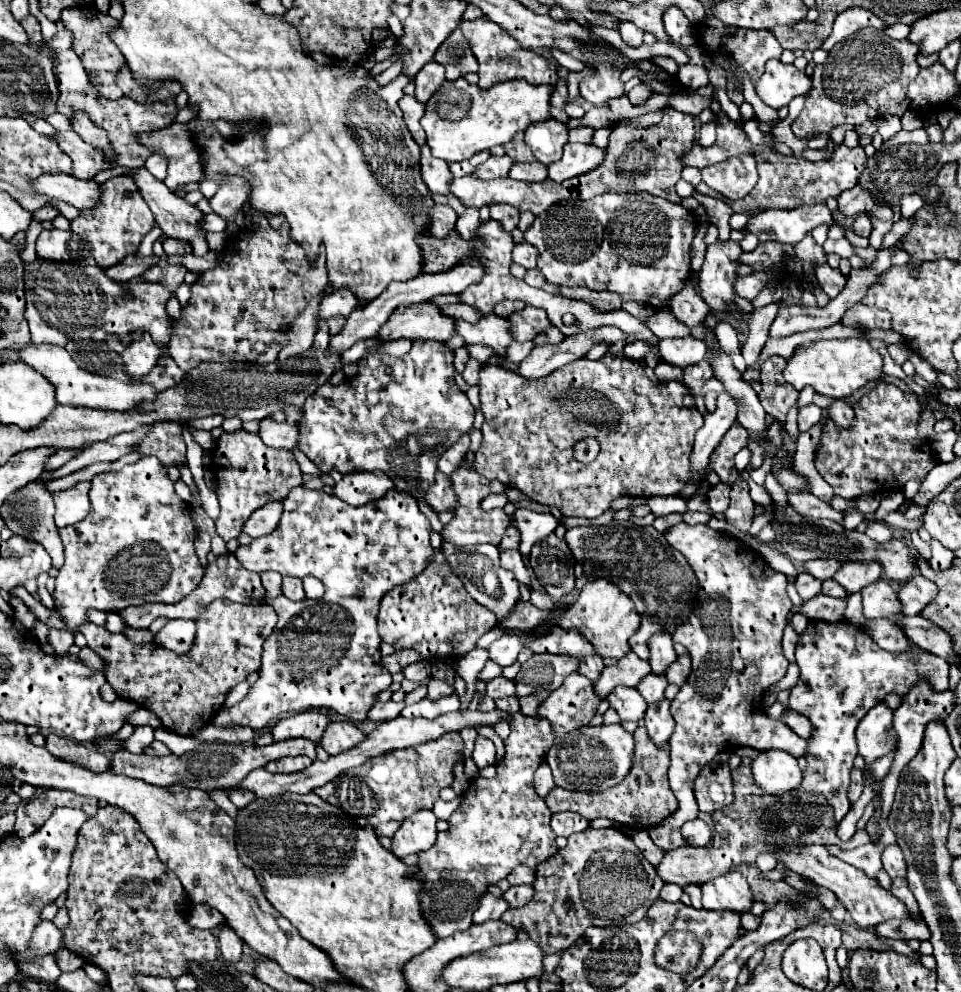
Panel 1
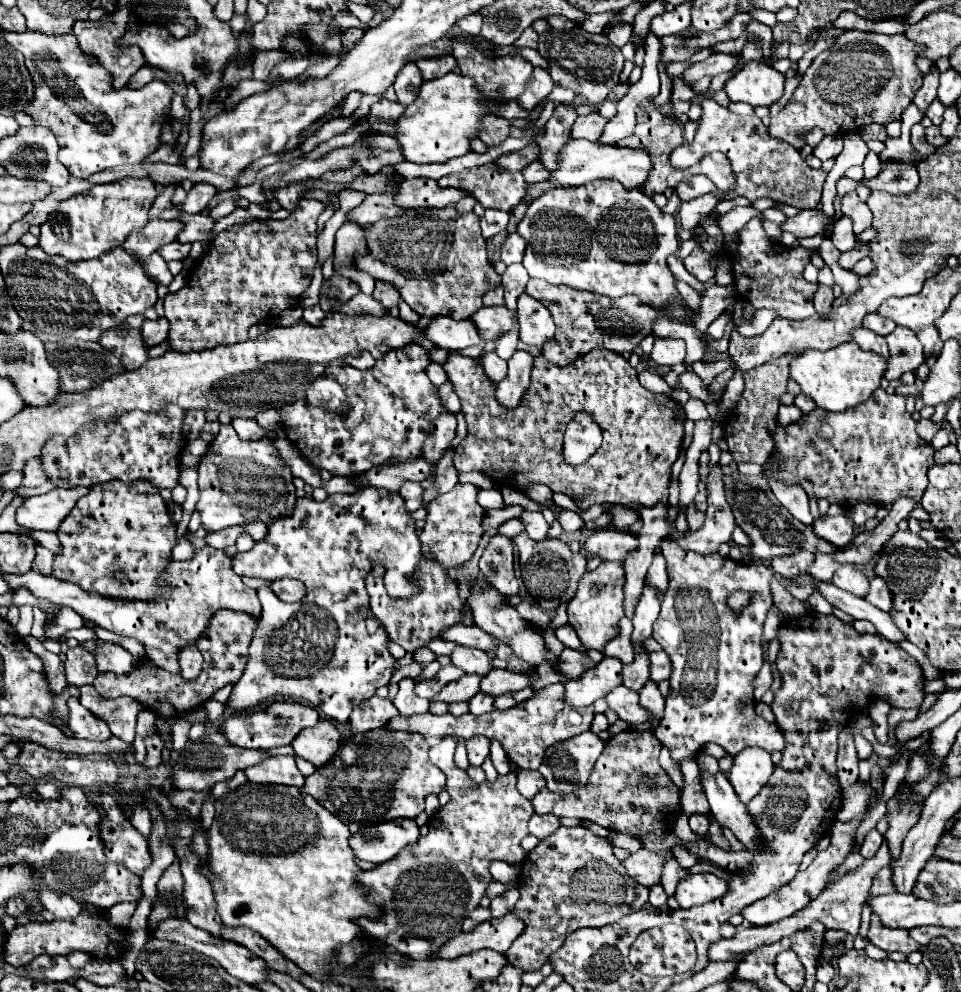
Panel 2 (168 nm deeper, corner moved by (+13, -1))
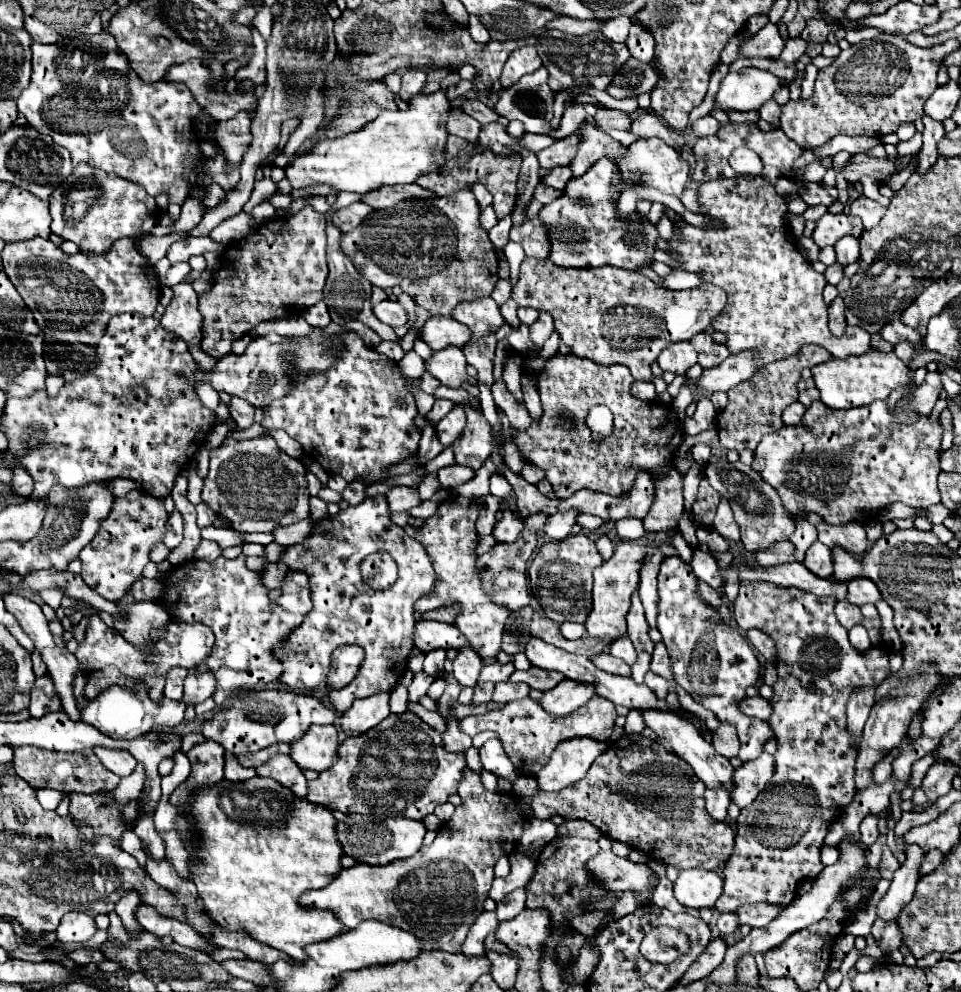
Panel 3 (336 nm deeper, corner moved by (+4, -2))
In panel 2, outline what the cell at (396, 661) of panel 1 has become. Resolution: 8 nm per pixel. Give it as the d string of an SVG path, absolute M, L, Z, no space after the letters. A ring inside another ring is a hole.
M421 648L421 650L415 650L413 652L413 662L417 664L423 664L423 666L429 666L431 662L435 662L437 656L429 650L429 648Z

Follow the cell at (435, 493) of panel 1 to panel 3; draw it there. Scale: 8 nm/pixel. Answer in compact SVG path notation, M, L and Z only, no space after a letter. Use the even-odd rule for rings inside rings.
M404 485L392 487L386 493L386 501L388 501L392 511L408 511L420 503L416 487L404 487Z

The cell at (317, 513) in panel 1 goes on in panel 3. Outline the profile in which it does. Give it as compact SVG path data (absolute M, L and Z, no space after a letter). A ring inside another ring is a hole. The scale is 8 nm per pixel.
M372 497L362 501L356 507L348 507L346 511L340 511L336 517L326 517L314 525L314 531L310 537L306 537L304 543L288 547L284 557L280 559L294 571L304 571L310 577L312 585L313 608L308 613L300 627L290 633L286 639L286 645L282 645L276 653L278 659L284 665L284 673L280 677L280 683L286 689L326 689L326 675L330 671L330 655L338 645L354 643L360 645L366 653L364 663L358 671L358 679L340 691L328 691L330 705L344 713L350 709L350 705L356 699L364 699L376 693L392 691L396 683L400 681L402 673L406 671L406 661L410 655L412 645L412 633L414 633L414 601L428 593L434 587L434 569L428 559L426 549L414 539L408 537L406 531L398 525L394 525L388 517L390 509L386 505L386 497ZM376 551L388 551L394 555L394 561L398 565L398 581L388 591L374 591L370 585L366 585L360 577L360 561Z

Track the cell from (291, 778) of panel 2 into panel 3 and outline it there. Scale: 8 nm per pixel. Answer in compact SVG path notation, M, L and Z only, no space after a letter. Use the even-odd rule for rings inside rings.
M274 755L266 765L256 767L256 773L262 777L272 777L292 791L294 797L306 797L306 777L302 769L290 759L290 755Z

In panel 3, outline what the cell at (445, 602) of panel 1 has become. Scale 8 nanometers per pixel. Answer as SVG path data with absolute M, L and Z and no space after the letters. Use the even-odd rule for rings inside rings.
M374 553L360 565L361 576L372 589L388 589L398 579L395 561L388 553Z

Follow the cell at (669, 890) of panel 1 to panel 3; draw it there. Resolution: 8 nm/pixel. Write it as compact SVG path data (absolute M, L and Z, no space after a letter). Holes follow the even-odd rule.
M666 877L660 879L656 891L654 891L654 897L652 897L652 903L658 905L658 907L664 907L672 913L680 913L680 911L688 911L682 903L678 903L672 895L672 881L668 881Z

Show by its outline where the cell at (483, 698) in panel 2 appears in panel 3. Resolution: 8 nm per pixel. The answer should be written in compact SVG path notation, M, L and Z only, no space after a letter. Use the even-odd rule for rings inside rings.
M482 683L482 685L478 685L478 687L474 687L474 697L472 697L472 701L476 703L476 705L480 705L480 703L488 703L490 699L492 699L492 691L494 691L494 683Z

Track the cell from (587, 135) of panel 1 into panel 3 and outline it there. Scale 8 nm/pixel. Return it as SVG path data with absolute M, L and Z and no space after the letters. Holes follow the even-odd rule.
M604 109L604 111L598 111L596 117L598 125L604 129L604 131L610 131L610 129L630 129L632 127L632 117L624 111L618 111L618 109Z

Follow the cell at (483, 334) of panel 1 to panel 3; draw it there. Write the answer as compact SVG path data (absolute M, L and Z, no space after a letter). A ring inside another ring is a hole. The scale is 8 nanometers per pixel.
M430 317L422 327L422 341L432 349L440 351L448 345L464 347L472 337L470 329L452 317Z

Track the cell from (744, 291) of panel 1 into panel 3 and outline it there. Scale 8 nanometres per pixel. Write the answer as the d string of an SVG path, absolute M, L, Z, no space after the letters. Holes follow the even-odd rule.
M526 257L520 265L518 283L512 287L512 299L518 303L518 307L548 311L562 343L568 345L576 357L590 359L600 365L626 365L636 381L654 381L650 367L660 351L668 343L690 341L696 333L702 333L726 305L726 293L710 283L702 283L686 291L670 291L636 271L630 273L628 269L614 269L610 265L598 269L558 269L558 265L554 265L550 259L532 257Z

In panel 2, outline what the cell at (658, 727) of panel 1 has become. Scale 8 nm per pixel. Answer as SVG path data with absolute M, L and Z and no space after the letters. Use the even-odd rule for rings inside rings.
M655 682L645 684L645 688L639 692L639 704L651 714L649 724L655 726L657 720L661 720L661 712L663 712L663 704L665 704L665 698L659 694Z

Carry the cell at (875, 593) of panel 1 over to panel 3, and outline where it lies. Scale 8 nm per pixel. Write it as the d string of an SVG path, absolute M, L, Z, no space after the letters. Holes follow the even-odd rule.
M830 549L834 553L834 579L852 581L860 575L862 565L856 557L846 553L844 549Z

